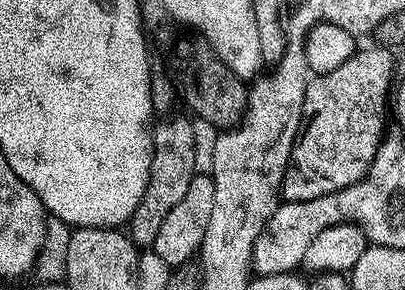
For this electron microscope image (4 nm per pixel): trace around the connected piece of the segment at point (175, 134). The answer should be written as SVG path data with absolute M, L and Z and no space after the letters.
M180 113L164 118L163 123L154 128L151 144L151 168L149 169L149 185L145 185L145 197L141 197L141 205L131 214L129 220L129 238L136 248L152 248L155 244L157 229L165 219L165 213L178 205L181 197L185 197L189 189L189 181L197 174L195 167L195 127Z

